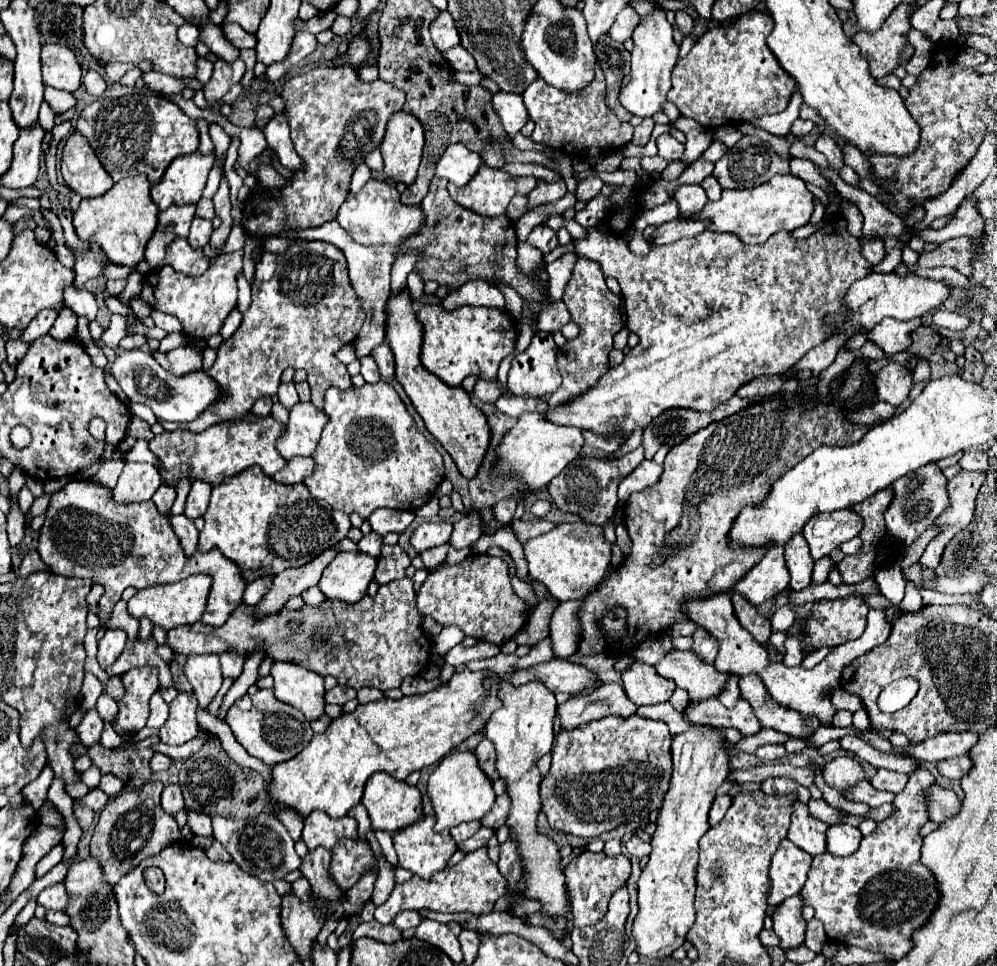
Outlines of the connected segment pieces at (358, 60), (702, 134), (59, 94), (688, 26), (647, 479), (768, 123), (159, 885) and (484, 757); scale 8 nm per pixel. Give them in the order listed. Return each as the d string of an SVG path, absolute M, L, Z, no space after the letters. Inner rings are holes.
M361 31L361 35L355 37L355 39L351 41L349 49L347 49L347 55L349 55L351 65L353 65L353 67L361 67L363 61L365 61L365 57L367 57L367 53L369 53L369 45L367 45L367 41L365 41L365 37L363 37L363 31Z
M679 117L675 127L679 127L685 137L687 137L687 143L685 143L685 153L683 153L683 161L689 165L693 163L695 159L699 159L699 155L711 145L713 137L711 137L711 129L705 129L701 125L697 125L693 119L685 119L685 117Z
M45 85L45 101L49 101L49 105L53 107L55 113L65 113L67 109L71 109L77 103L77 99L71 93L53 89L49 85Z
M677 11L677 13L675 13L675 23L677 23L677 27L679 27L679 31L681 31L683 35L689 35L691 29L693 29L693 25L695 25L693 17L687 15L685 11Z
M643 461L635 471L631 471L621 483L619 483L619 503L623 505L631 493L641 491L649 485L653 485L661 477L663 467L653 461Z
M795 91L787 109L777 113L777 115L765 115L765 119L755 119L755 121L749 121L773 135L789 135L791 131L791 125L795 119L799 119L799 111L801 111L801 105L803 105L803 95L801 91Z
M149 867L145 871L145 883L147 883L149 889L157 889L157 893L165 891L165 875L163 875L163 871L157 869L157 867Z
M483 737L481 743L477 745L477 751L475 751L477 759L479 759L479 765L483 767L483 771L487 771L487 775L491 775L493 781L499 779L499 771L495 769L495 763L497 763L497 755L495 755L495 745Z

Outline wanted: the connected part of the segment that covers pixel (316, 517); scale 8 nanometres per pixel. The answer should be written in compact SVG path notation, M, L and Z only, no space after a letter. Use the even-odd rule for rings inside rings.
M249 467L213 485L205 527L199 533L199 551L209 552L217 543L217 549L243 571L267 571L277 575L289 567L309 563L325 549L345 539L349 529L349 515L317 505L303 483L283 485L267 477L261 467Z

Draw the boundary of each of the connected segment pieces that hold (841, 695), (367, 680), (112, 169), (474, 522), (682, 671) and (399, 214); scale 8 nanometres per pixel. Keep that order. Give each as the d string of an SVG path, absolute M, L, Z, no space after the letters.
M837 688L833 692L831 701L838 711L847 710L854 713L857 711L857 709L861 709L861 707L863 707L863 703L861 703L861 701L859 701L855 695L845 693L845 691L841 691L841 688Z
M409 577L391 581L387 585L381 585L377 591L377 597L365 595L359 603L349 605L343 601L331 601L325 599L321 605L311 607L303 605L301 609L293 611L283 607L281 611L273 615L265 615L261 619L255 617L255 607L253 605L239 605L231 617L227 619L225 625L221 627L209 627L203 625L201 621L193 625L183 625L175 627L175 631L169 631L169 647L175 649L177 653L183 655L197 655L197 653L223 653L223 651L235 651L243 655L245 659L255 651L261 649L265 651L265 657L271 659L271 663L277 661L291 661L297 663L313 673L319 675L333 675L341 685L361 689L361 687L377 687L381 691L399 687L405 677L421 675L429 661L431 661L431 641L427 639L423 631L423 615L417 609L415 603L417 591L413 587L413 581Z
M141 93L121 99L97 99L79 115L77 131L89 141L107 173L113 175L113 181L145 173L151 183L159 183L175 157L193 153L199 147L195 121L179 105Z
M469 511L467 517L463 517L455 525L449 543L455 549L463 549L463 547L471 547L481 537L483 537L483 519L481 519L481 513L479 511Z
M669 651L663 661L655 665L659 675L675 681L677 687L689 691L691 701L715 699L725 689L731 673L721 673L715 665L705 663L693 651Z
M371 179L359 195L349 195L347 201L341 205L337 221L339 225L349 233L351 239L355 239L361 245L393 245L395 247L395 263L391 269L391 293L399 291L399 287L405 287L407 275L413 271L417 261L423 257L423 251L419 249L407 249L405 241L413 235L419 235L419 231L425 227L425 213L419 205L403 205L399 201L399 191L383 181Z

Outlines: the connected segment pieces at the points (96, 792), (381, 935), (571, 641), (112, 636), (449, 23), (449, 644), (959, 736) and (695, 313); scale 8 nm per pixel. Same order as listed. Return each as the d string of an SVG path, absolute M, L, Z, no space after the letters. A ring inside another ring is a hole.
M93 789L89 795L85 795L85 797L79 799L79 805L89 807L93 811L99 811L105 805L105 793L101 789Z
M373 921L373 923L361 923L355 929L353 939L359 939L359 937L373 937L383 943L395 943L401 939L401 931L397 931L393 925L381 925L381 923Z
M567 601L561 603L553 617L551 617L551 647L557 659L569 659L577 651L579 643L579 623L577 623L577 609L581 601Z
M113 629L113 631L105 631L105 637L99 641L99 653L97 653L97 661L101 665L101 669L111 667L117 657L123 653L127 643L127 633L121 629Z
M441 11L435 25L431 25L431 39L439 51L449 51L461 43L455 21L447 11Z
M443 627L443 631L437 635L437 639L435 639L435 645L433 645L433 651L437 653L437 655L441 655L441 657L445 657L455 645L459 645L461 643L461 639L463 639L465 635L463 633L459 633L457 631L457 627Z
M959 731L959 733L939 733L933 739L927 739L925 743L921 743L919 747L905 747L901 753L907 753L915 759L923 759L923 761L943 761L943 759L951 759L951 757L959 757L965 755L977 741L979 741L979 733L967 733L967 731Z
M835 217L833 221L829 221L829 225L825 225L823 229L819 229L817 233L813 233L809 239L793 239L789 233L775 233L771 235L771 239L767 239L767 243L761 245L745 245L741 239L737 239L737 235L733 233L715 233L715 231L705 231L703 235L697 237L689 237L689 239L679 239L675 243L669 245L661 245L661 247L651 247L649 255L639 257L635 253L629 251L627 241L619 235L611 235L609 231L603 233L597 227L587 229L587 237L585 239L573 239L575 245L575 253L579 257L597 261L605 273L605 277L615 277L621 285L623 291L623 299L625 299L625 309L627 309L627 329L639 335L639 343L625 355L623 363L619 367L609 369L597 383L595 389L587 391L585 395L579 395L579 399L573 399L571 403L567 403L565 407L557 407L551 415L549 421L555 425L573 425L579 429L591 429L599 435L611 435L617 429L623 429L623 433L629 437L633 433L633 429L637 427L645 427L645 423L651 423L651 419L655 419L655 415L659 415L665 409L671 407L689 407L689 409L697 409L697 411L711 411L713 407L717 407L719 403L729 401L735 391L751 381L757 375L777 375L783 373L787 369L791 369L809 349L813 349L815 345L823 343L827 337L831 337L833 327L827 327L823 323L823 317L827 313L835 313L841 309L843 305L843 295L847 293L849 285L857 279L861 279L863 275L869 273L869 263L863 259L863 255L859 253L859 239L855 239L853 235L849 235L845 231L845 219L843 217Z

